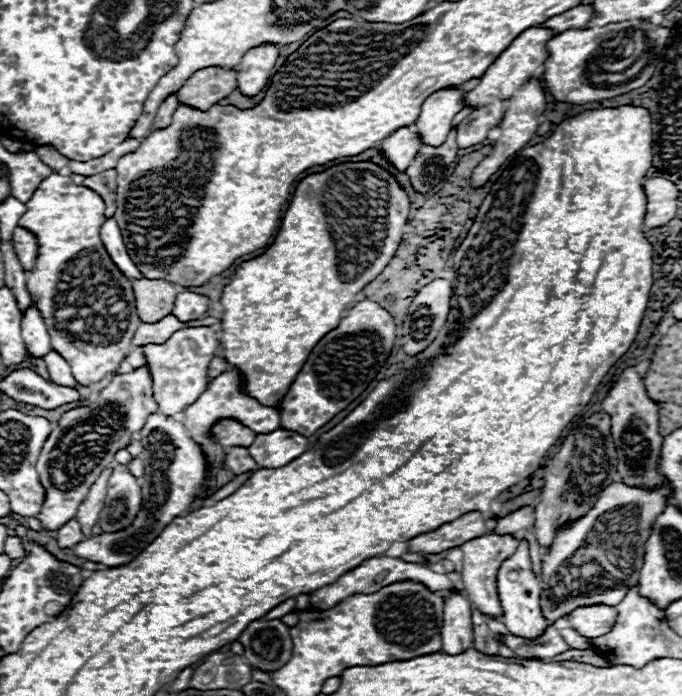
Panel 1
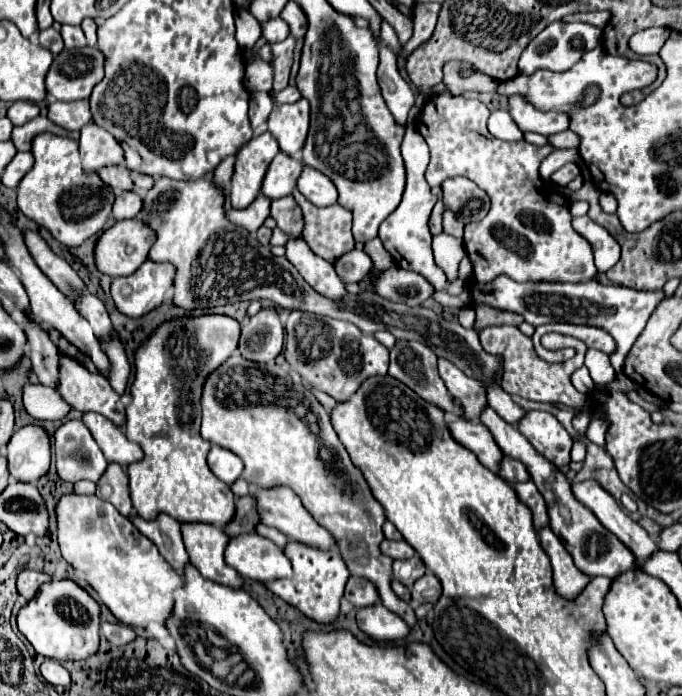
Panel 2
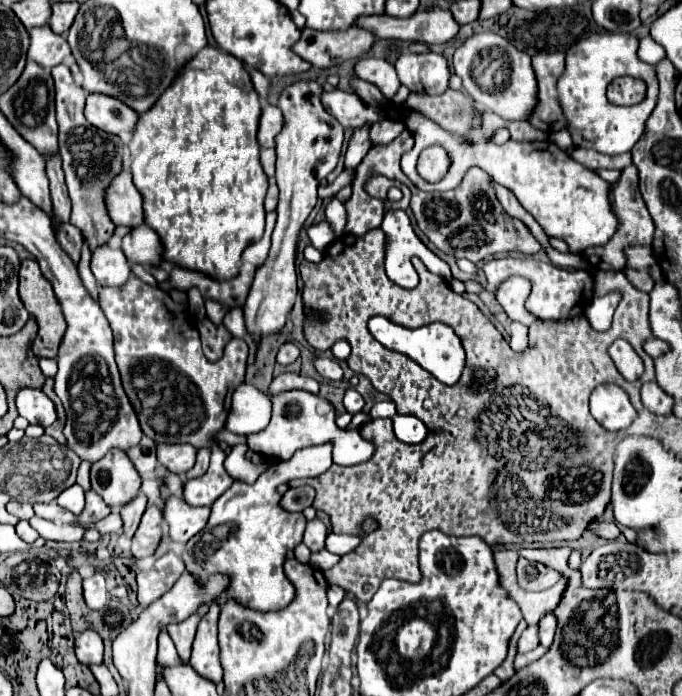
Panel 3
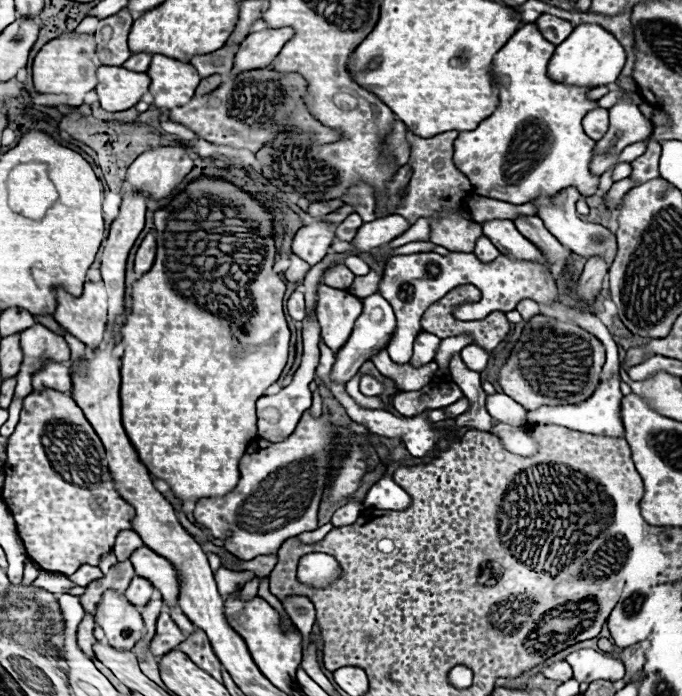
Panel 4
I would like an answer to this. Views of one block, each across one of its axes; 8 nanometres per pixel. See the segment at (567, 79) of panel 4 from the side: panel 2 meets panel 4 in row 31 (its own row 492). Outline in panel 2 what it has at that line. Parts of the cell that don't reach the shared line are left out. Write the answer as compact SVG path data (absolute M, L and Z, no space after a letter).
M586 480L586 482L572 484L572 492L586 508L594 512L594 516L600 520L600 524L606 530L610 530L620 542L624 542L624 546L634 556L638 556L636 568L642 568L644 562L656 552L656 544L648 536L648 532L638 522L634 522L618 506L618 502L606 490L602 490L596 482Z

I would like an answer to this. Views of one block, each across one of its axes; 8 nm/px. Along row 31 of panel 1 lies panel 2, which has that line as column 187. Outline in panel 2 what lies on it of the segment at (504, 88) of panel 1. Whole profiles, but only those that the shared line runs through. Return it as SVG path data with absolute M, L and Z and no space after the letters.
M182 526L182 530L190 562L204 578L216 584L230 586L234 590L244 588L244 580L240 578L240 574L224 560L224 550L230 542L230 536L226 532L216 526Z

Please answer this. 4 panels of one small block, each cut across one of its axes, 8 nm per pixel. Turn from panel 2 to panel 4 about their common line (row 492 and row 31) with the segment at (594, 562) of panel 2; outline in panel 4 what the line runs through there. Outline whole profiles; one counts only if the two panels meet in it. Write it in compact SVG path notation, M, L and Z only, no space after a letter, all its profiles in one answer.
M542 14L538 20L536 20L542 36L552 42L552 44L560 44L562 40L566 40L572 30L574 30L574 24L568 22L568 20L562 20L558 16L552 16L552 14Z

